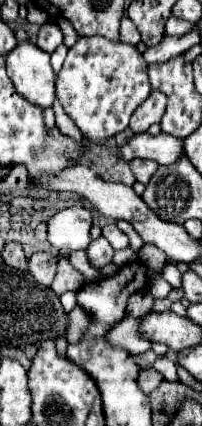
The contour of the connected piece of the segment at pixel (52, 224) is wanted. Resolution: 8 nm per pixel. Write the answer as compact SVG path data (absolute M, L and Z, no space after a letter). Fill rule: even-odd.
M81 203L57 211L45 223L47 223L47 241L65 259L77 249L87 249L91 243L89 229L93 225L93 213Z

